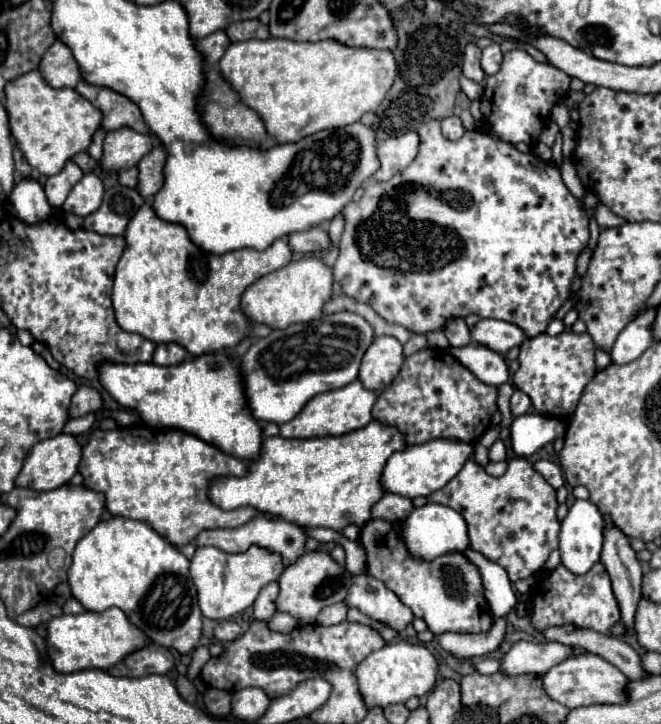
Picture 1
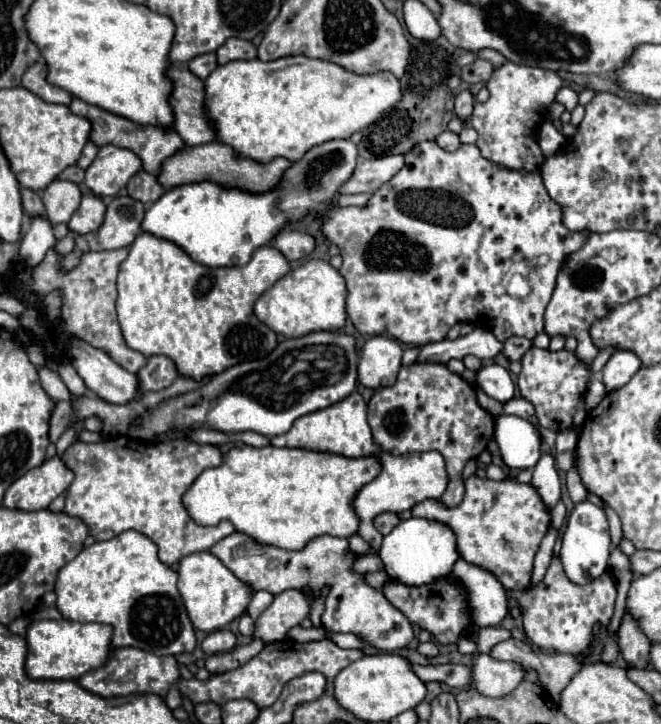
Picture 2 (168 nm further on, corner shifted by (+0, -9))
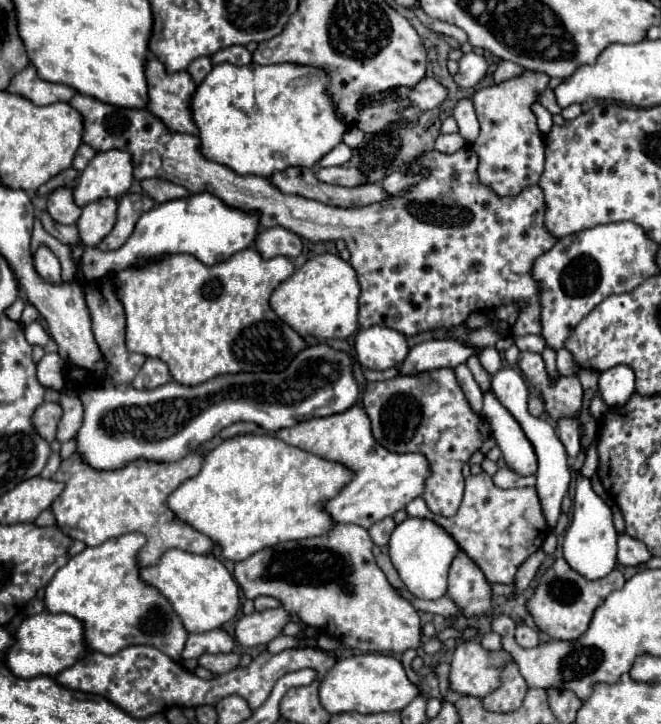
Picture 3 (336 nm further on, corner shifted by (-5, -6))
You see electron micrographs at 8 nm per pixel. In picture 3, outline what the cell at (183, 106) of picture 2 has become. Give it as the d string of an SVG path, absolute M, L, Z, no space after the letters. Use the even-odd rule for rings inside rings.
M149 57L147 65L145 65L145 75L147 75L147 83L149 83L149 109L155 117L163 119L163 123L171 129L171 131L179 131L179 133L191 133L191 135L199 135L199 129L193 121L193 111L191 111L191 97L197 91L197 83L191 79L191 75L187 71L177 71L177 73L169 73L165 69L165 65L157 59L157 57Z

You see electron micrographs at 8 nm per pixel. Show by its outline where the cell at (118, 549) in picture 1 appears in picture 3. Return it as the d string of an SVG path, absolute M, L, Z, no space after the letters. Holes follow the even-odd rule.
M127 533L115 539L109 539L97 547L87 547L79 555L71 557L65 567L57 571L57 575L51 579L51 583L45 589L45 607L49 613L67 613L85 623L85 641L89 649L101 651L105 655L113 655L115 651L121 651L129 645L151 645L169 655L171 659L179 661L185 641L189 637L187 629L183 627L183 621L175 613L171 601L153 585L145 583L141 579L141 567L139 567L139 551L145 545L145 535L141 533Z

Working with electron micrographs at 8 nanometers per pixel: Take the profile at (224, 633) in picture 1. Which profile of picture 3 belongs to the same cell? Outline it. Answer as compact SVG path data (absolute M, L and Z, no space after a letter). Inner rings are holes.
M215 629L207 633L195 633L189 635L183 659L199 657L203 653L229 653L235 647L235 639L225 631L225 629Z

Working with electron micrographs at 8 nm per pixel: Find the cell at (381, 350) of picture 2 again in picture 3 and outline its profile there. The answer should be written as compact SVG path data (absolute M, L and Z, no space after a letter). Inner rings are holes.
M389 327L361 329L355 337L355 349L359 363L371 371L385 371L401 365L409 353L405 335Z

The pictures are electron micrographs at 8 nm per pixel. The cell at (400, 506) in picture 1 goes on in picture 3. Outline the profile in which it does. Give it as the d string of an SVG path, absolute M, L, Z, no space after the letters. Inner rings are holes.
M385 517L385 519L381 519L379 523L375 523L375 525L369 527L369 535L371 535L371 539L373 539L375 545L383 547L383 545L387 545L389 535L393 533L393 529L395 529L393 517Z

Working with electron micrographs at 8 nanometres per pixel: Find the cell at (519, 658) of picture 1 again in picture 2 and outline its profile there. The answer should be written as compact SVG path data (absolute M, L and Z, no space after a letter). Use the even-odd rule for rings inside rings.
M474 654L472 662L472 688L490 698L510 694L524 678L524 668L516 662L502 662L490 654Z

